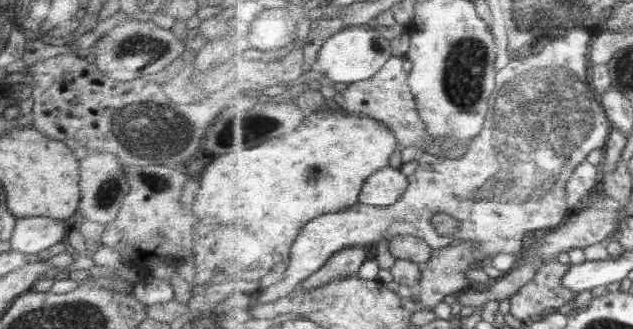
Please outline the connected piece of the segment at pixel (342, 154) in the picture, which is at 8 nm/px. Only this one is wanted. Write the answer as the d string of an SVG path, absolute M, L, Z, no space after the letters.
M331 108L322 111L308 115L300 129L292 135L275 137L258 147L243 150L244 153L236 151L209 156L208 165L198 169L200 185L192 205L194 215L198 215L198 227L194 229L194 257L191 257L196 269L193 283L196 290L206 285L206 269L212 261L214 269L224 269L226 280L245 281L261 288L274 279L273 269L278 263L290 263L294 245L308 223L322 215L340 213L357 205L369 177L388 167L394 151L402 149L397 135L381 120L369 115L352 115L347 110L345 114Z

